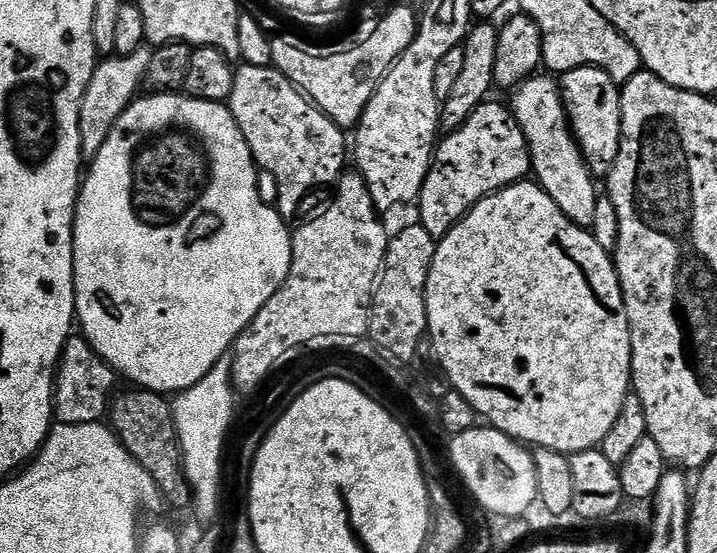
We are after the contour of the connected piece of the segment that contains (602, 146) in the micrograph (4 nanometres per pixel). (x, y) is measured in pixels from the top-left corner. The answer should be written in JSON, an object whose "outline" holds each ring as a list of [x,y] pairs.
{"outline":[[[575,68],[559,77],[560,94],[564,98],[564,111],[568,113],[568,123],[580,146],[580,153],[592,171],[593,177],[604,178],[611,172],[618,158],[620,135],[622,134],[622,106],[620,105],[621,85],[615,84],[601,68]]]}

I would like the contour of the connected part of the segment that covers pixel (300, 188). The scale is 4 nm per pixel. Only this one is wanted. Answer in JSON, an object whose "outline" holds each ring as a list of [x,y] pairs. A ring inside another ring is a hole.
{"outline":[[[241,63],[235,74],[234,90],[226,101],[228,109],[257,165],[276,179],[280,197],[274,201],[275,207],[285,221],[292,222],[308,192],[335,185],[344,175],[344,159],[350,156],[349,141],[344,141],[345,129],[337,126],[278,69]]]}

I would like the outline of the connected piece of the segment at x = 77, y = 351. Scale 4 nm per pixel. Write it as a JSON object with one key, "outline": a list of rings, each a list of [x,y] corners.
{"outline":[[[83,335],[69,336],[60,355],[60,365],[56,368],[56,388],[52,391],[55,419],[61,424],[101,423],[117,391],[116,380],[118,381],[117,372],[94,351]]]}

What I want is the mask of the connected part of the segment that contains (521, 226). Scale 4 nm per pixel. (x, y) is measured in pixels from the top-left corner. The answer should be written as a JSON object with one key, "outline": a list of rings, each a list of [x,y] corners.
{"outline":[[[512,184],[501,192],[482,198],[482,202],[475,204],[446,235],[439,237],[430,278],[426,282],[426,314],[430,344],[432,340],[430,348],[444,370],[447,383],[474,406],[477,417],[484,419],[485,416],[491,427],[506,433],[511,440],[565,454],[599,448],[614,427],[618,414],[622,414],[622,402],[626,402],[632,388],[632,335],[613,257],[594,242],[589,229],[570,222],[570,218],[558,210],[558,202],[554,202],[539,184]]]}

